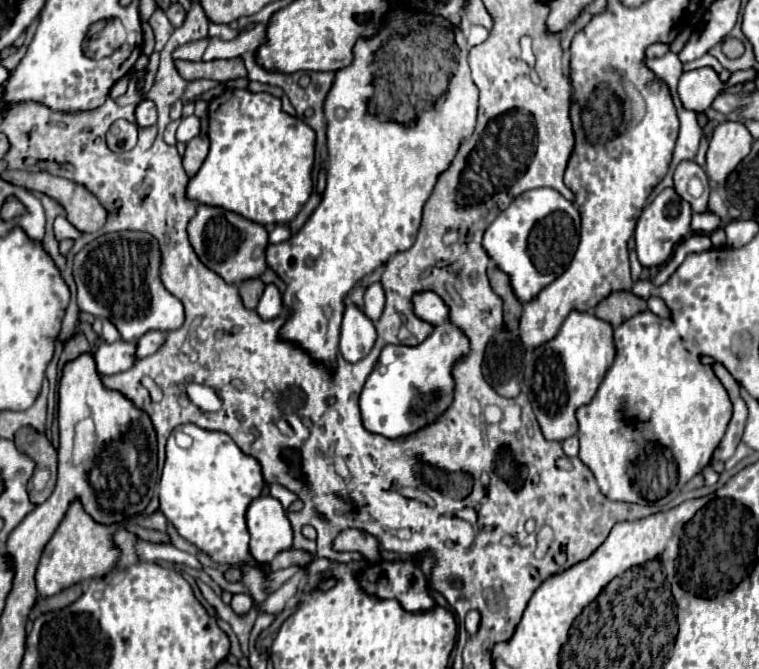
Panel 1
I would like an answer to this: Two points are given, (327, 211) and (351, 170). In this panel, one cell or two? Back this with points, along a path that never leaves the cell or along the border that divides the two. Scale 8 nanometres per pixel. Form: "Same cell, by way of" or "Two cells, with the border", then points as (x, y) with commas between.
Same cell, by way of (337, 189)

